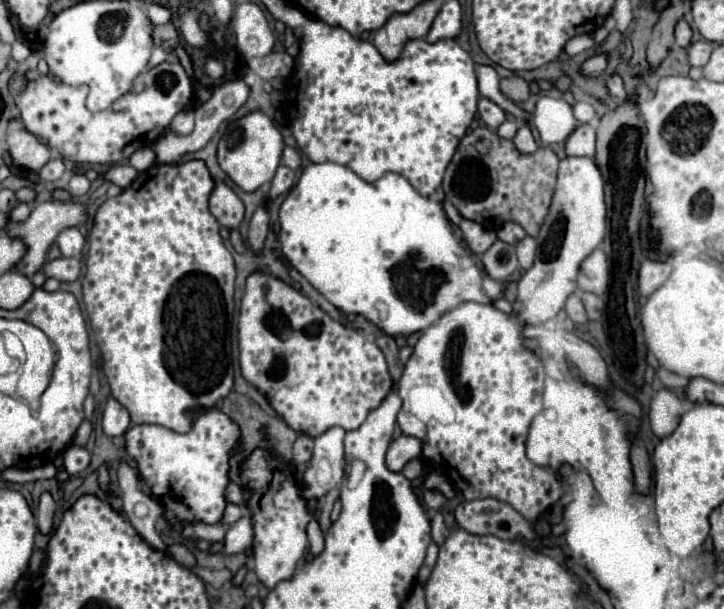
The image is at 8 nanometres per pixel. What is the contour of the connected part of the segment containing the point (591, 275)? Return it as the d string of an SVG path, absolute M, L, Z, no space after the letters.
M596 249L580 265L578 289L602 295L606 285L608 285L608 263L606 263L606 257L604 257L604 251Z

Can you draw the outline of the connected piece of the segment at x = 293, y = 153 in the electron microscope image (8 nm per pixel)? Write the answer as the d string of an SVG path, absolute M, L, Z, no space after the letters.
M284 147L282 163L284 163L284 165L288 165L290 169L298 169L298 167L302 165L302 159L300 159L298 149L294 149L294 147Z

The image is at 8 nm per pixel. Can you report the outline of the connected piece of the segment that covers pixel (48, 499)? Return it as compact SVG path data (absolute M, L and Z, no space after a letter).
M48 491L42 493L40 505L38 505L38 529L40 529L42 533L50 533L50 529L52 529L52 519L54 519L54 509L56 509L56 505L54 505L52 495L50 495Z

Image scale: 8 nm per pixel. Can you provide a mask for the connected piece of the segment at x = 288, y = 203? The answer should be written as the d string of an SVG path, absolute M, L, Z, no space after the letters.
M310 163L304 167L298 183L292 187L292 191L286 195L278 209L278 221L280 221L280 245L282 245L282 255L290 261L290 265L300 271L314 289L318 289L334 307L338 307L344 313L354 313L366 317L370 323L378 327L380 333L390 335L390 337L408 337L416 331L424 331L430 325L434 325L446 311L456 309L460 303L466 301L476 301L476 303L494 303L496 299L502 299L506 293L506 281L496 281L483 270L480 256L476 255L464 243L460 243L450 227L450 221L446 213L442 211L442 203L434 201L430 197L420 195L406 177L398 173L386 173L380 179L368 183L362 177L358 177L352 169L338 165L338 163Z

